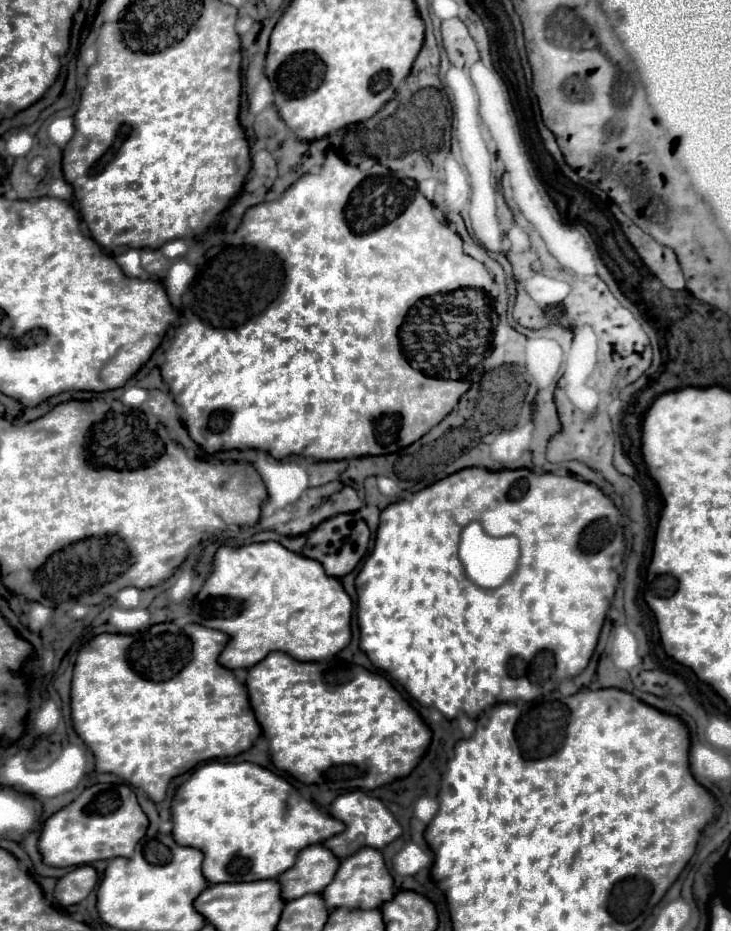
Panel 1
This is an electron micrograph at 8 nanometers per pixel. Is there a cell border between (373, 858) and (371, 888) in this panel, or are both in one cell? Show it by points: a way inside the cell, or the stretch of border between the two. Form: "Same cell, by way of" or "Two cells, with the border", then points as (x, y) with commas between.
Same cell, by way of (378, 863), (373, 885)

